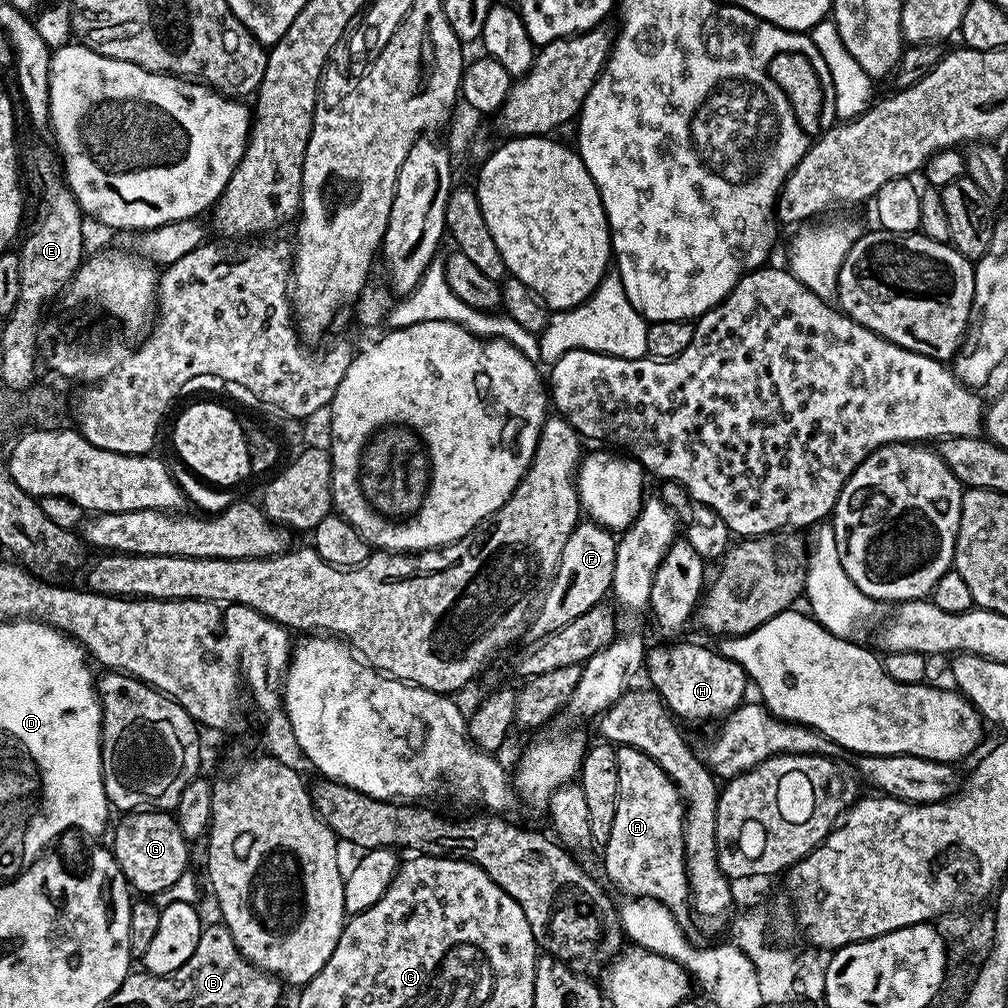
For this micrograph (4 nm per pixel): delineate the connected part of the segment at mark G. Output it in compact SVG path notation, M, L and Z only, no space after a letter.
M130 812L119 817L110 851L129 885L140 894L156 894L172 888L188 868L190 841L184 837L172 812Z

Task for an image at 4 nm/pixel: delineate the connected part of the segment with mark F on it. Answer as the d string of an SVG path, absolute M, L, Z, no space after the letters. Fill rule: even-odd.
M577 523L570 538L566 538L566 546L562 546L560 567L557 568L556 575L547 585L546 591L527 625L527 635L532 635L533 641L549 636L554 630L566 626L566 622L574 622L574 618L578 618L578 614L586 614L586 610L597 607L603 601L600 599L604 595L606 597L609 595L614 578L617 537L601 524L584 523Z

